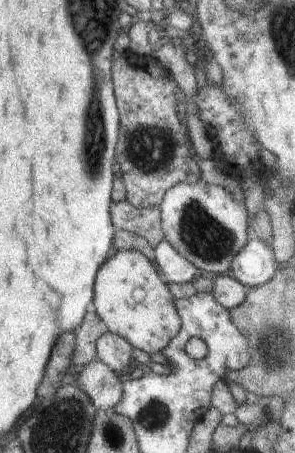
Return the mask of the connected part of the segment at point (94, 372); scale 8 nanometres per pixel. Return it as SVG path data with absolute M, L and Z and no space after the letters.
M99 359L84 366L74 384L90 397L96 410L112 410L120 402L123 375L119 375Z

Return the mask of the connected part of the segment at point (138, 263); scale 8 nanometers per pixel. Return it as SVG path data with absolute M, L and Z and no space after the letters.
M136 248L118 251L106 260L97 272L91 307L100 317L105 330L126 338L133 348L144 350L149 355L166 348L166 344L180 332L181 328L181 320L175 307L175 300L172 299L167 283L163 282L156 271L152 259L144 256Z

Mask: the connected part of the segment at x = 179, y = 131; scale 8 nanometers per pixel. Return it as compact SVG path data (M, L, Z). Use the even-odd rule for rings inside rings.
M131 52L115 55L111 74L120 112L115 162L124 180L125 200L138 209L160 206L169 188L202 180L200 168L192 158L193 146L190 146L186 126L176 112L178 84L154 56L142 57Z

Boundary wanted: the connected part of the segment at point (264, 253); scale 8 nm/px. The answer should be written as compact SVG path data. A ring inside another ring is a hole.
M251 236L234 256L231 269L238 282L247 288L255 288L272 278L277 264L272 247L257 236Z

